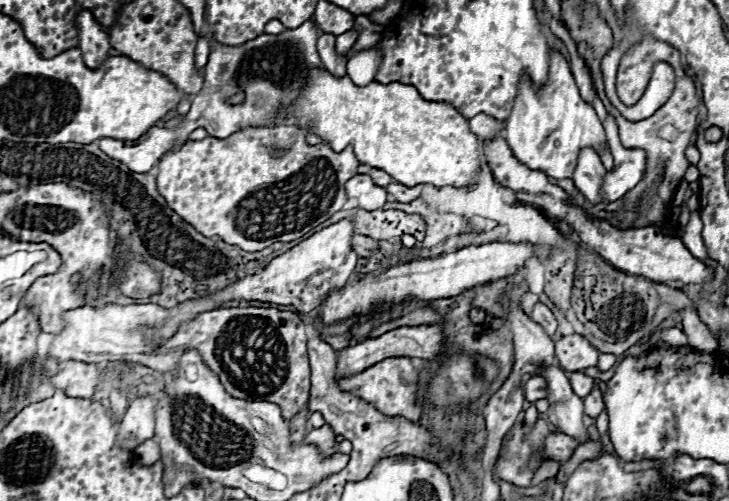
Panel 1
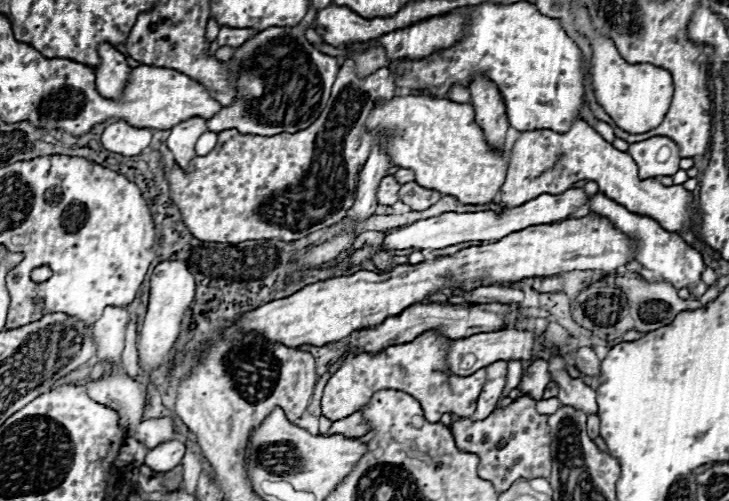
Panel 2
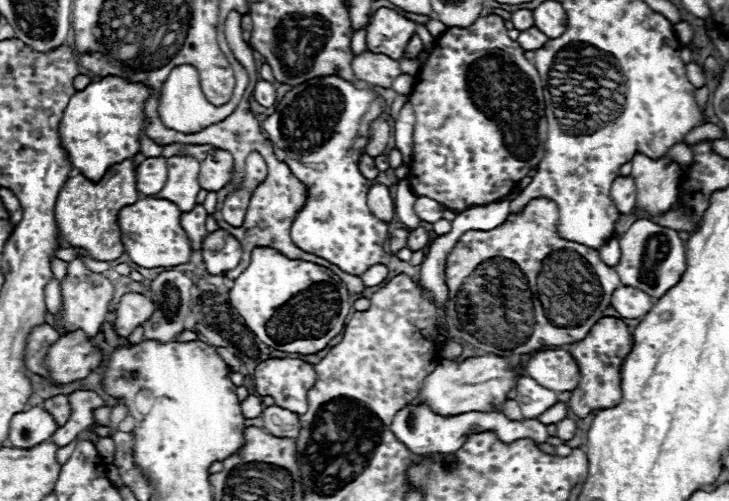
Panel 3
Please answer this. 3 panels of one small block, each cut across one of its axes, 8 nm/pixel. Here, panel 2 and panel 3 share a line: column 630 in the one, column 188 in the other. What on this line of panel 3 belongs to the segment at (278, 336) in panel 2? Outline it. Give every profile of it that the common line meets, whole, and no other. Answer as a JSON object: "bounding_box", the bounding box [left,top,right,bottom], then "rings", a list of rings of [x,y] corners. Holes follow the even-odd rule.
{"bounding_box":[118,198,192,268],"rings":[[[140,198],[136,204],[124,206],[118,216],[120,232],[122,232],[122,244],[128,258],[142,268],[158,268],[158,266],[178,266],[190,260],[192,246],[190,240],[180,226],[180,208],[172,204],[170,200],[162,198]]]}

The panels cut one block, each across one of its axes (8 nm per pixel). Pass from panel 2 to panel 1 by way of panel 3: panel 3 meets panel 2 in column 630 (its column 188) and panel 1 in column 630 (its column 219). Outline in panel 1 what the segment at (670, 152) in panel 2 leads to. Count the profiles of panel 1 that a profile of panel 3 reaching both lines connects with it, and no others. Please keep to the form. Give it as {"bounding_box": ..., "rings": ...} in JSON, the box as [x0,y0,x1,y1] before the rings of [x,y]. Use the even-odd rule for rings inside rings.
{"bounding_box":[602,118,646,202],"rings":[[[612,118],[604,120],[604,130],[608,138],[610,152],[614,156],[614,170],[606,174],[602,194],[608,202],[622,198],[628,190],[632,190],[646,176],[646,158],[644,150],[624,148],[618,138],[618,126]]]}

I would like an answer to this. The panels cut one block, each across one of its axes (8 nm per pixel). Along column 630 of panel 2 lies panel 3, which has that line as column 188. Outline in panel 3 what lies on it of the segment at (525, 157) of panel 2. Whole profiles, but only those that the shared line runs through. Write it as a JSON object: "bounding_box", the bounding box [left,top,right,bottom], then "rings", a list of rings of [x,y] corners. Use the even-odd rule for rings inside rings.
{"bounding_box":[156,156,202,212],"rings":[[[188,156],[168,158],[168,180],[156,196],[172,200],[182,212],[190,212],[196,204],[196,194],[202,190],[198,184],[198,172],[200,166],[194,158]]]}

